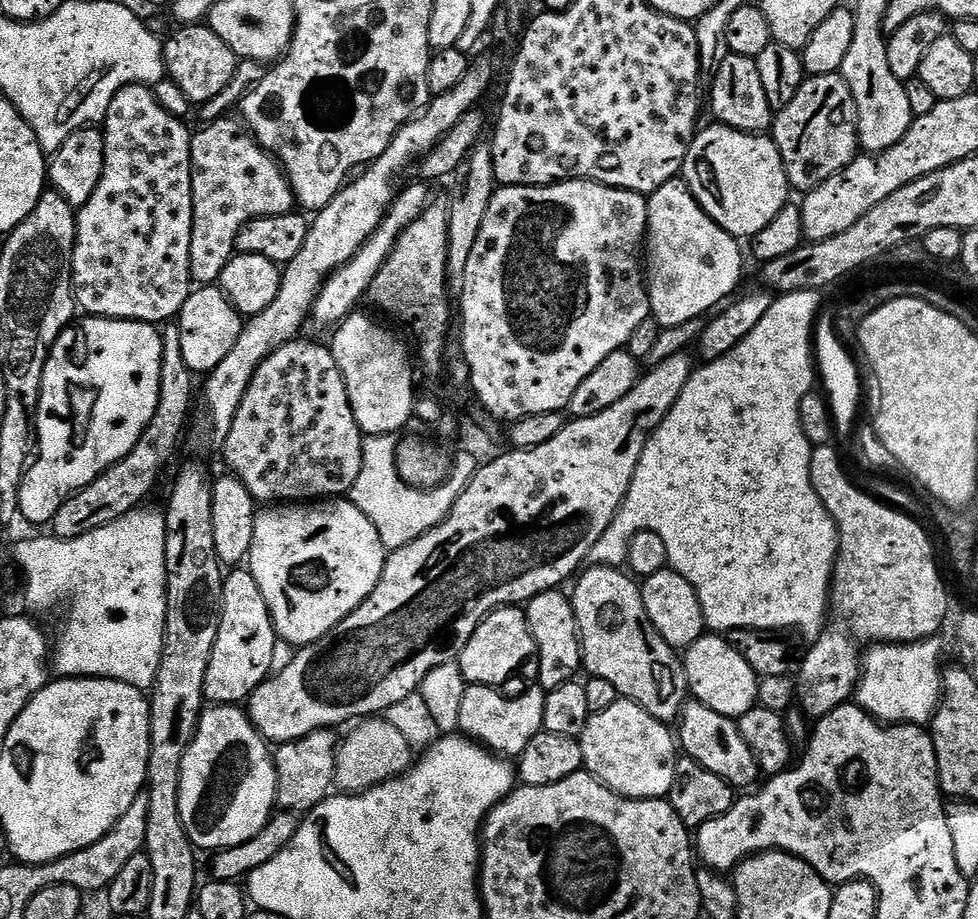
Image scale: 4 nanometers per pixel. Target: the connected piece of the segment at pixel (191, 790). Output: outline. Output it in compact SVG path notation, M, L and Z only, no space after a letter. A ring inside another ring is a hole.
M217 704L205 707L200 713L200 725L192 745L182 758L182 782L180 783L180 813L184 829L197 849L233 848L250 842L274 815L277 807L276 761L269 741L265 740L252 724L247 711L234 704Z

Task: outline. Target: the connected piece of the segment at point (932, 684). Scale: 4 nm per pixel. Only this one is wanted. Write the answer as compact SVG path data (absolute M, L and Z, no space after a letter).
M939 639L915 640L912 644L877 644L867 649L862 660L855 703L881 724L927 725L940 707L942 663Z

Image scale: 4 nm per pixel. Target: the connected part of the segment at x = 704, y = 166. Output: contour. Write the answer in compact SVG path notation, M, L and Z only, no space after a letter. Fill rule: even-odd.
M715 122L709 125L709 128L701 127L692 139L692 145L684 159L682 179L696 201L704 207L704 213L718 226L722 226L722 230L737 238L754 237L758 230L765 228L775 218L778 210L790 203L790 185L782 154L771 135L739 132Z

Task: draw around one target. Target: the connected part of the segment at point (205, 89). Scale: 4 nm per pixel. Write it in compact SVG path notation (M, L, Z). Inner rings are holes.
M207 23L190 24L175 29L169 40L163 41L164 46L164 70L167 79L182 90L182 94L188 99L189 105L201 106L227 88L235 76L238 58L218 34L209 28Z

